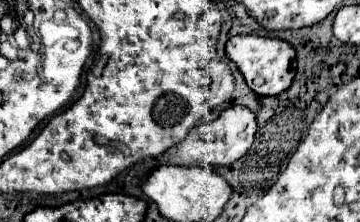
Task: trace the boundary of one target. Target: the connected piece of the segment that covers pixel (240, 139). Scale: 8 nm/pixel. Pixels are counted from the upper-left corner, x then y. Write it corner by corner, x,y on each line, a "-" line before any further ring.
230,106
216,120
196,130
196,140
190,146
188,156
196,164
204,164
204,166
214,166
214,168
230,166
250,150
254,142
254,134
256,134
256,116
244,106

